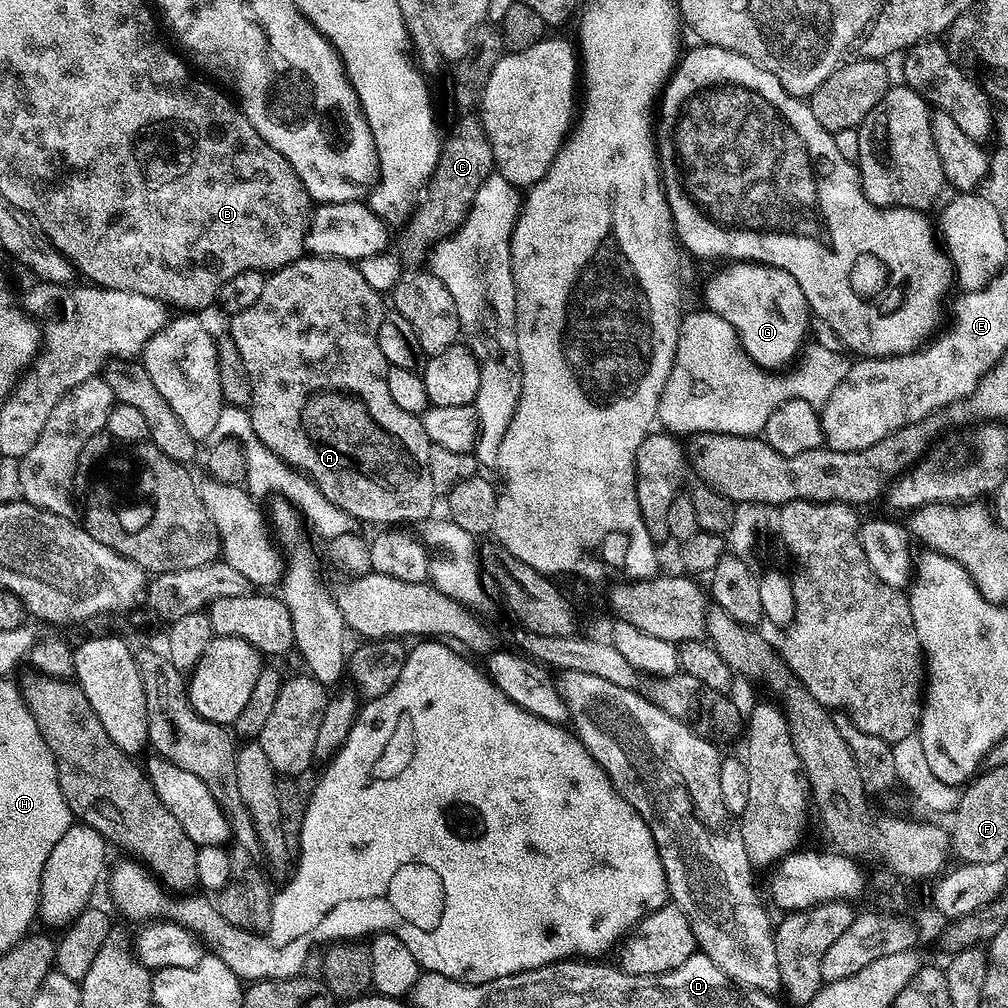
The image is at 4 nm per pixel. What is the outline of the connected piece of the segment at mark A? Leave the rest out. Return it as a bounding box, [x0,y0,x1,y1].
[230,254,438,526]

